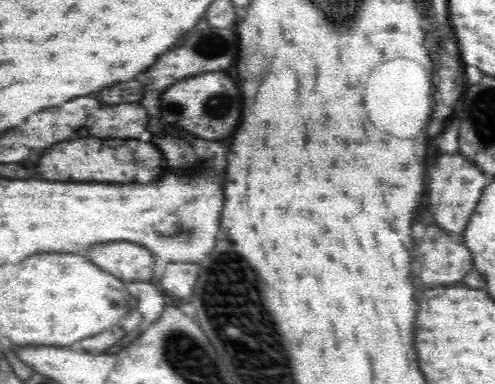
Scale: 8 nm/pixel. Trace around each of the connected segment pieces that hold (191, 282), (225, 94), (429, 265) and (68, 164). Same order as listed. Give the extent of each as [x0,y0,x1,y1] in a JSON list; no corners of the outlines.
[[157,262,202,299],[159,72,242,140],[413,220,474,289],[36,138,166,184]]

